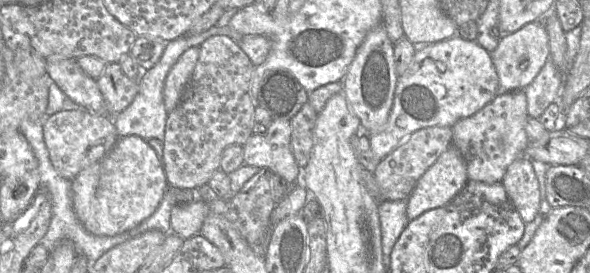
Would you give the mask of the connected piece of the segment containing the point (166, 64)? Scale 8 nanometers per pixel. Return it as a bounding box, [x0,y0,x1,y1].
[112,25,243,143]

